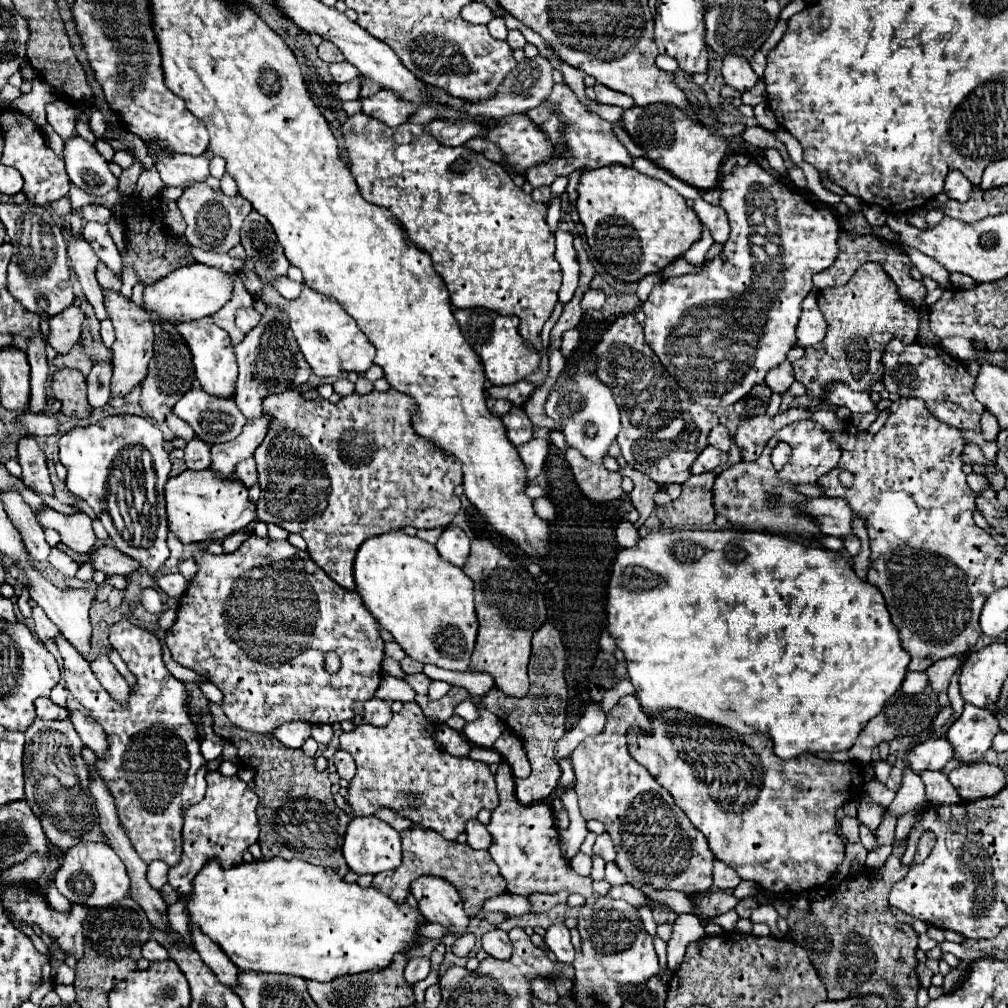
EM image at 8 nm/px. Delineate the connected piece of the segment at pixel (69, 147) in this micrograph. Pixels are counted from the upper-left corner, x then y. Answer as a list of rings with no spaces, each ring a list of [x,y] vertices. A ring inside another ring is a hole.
[[[80,136],[64,142],[66,172],[74,186],[88,194],[106,194],[118,186],[118,178],[110,172],[108,162],[98,154],[94,144]]]

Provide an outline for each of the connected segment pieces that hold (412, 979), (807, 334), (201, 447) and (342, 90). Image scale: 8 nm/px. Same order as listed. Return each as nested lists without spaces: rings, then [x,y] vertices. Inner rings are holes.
[[[410,958],[404,970],[406,984],[416,984],[430,974],[430,960],[428,958]]]
[[[810,292],[810,296],[806,296],[806,300],[802,302],[802,316],[796,328],[798,346],[808,348],[822,342],[826,336],[826,330],[828,330],[828,324],[826,324],[824,314],[818,310],[816,294]]]
[[[198,438],[190,440],[188,446],[184,448],[184,460],[186,460],[186,466],[190,470],[206,470],[210,468],[212,464],[212,458],[210,458],[210,446]]]
[[[362,76],[354,78],[350,82],[344,82],[338,86],[338,98],[340,100],[356,100],[360,96],[360,88],[362,88]]]

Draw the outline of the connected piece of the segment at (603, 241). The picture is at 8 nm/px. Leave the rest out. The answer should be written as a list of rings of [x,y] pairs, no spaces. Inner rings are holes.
[[[620,164],[596,168],[594,172],[584,172],[578,184],[578,200],[576,210],[580,214],[580,222],[586,230],[586,240],[596,260],[604,266],[608,274],[612,274],[620,282],[638,282],[648,274],[662,272],[670,262],[684,256],[684,252],[700,240],[702,222],[696,212],[686,204],[686,200],[662,180],[640,174],[634,168],[626,168]]]

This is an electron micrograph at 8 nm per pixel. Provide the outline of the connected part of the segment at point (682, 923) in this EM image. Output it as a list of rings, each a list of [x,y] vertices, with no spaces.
[[[680,914],[668,942],[668,966],[680,966],[686,946],[694,940],[702,940],[704,936],[704,926],[694,914]]]

